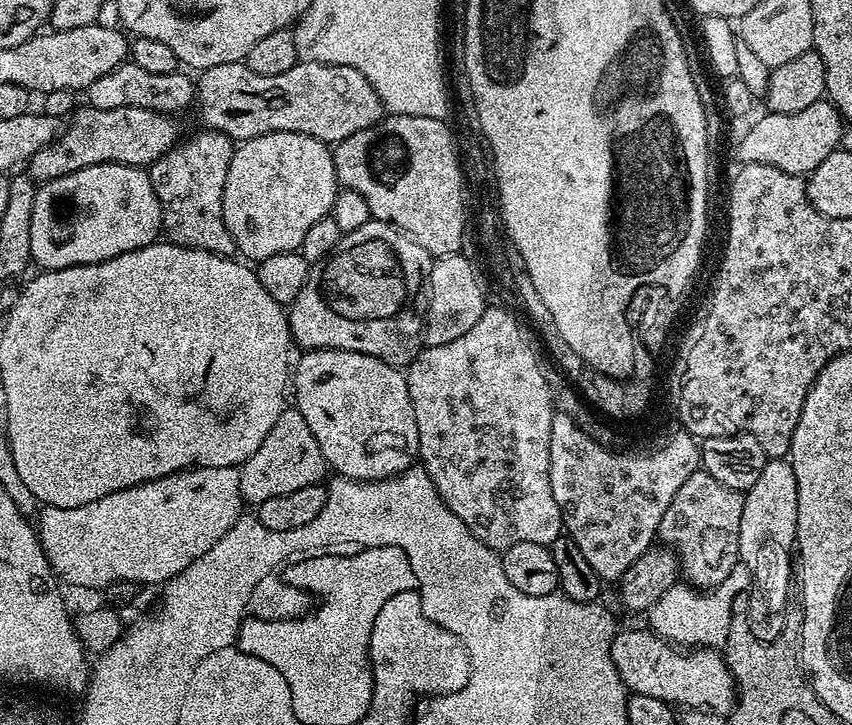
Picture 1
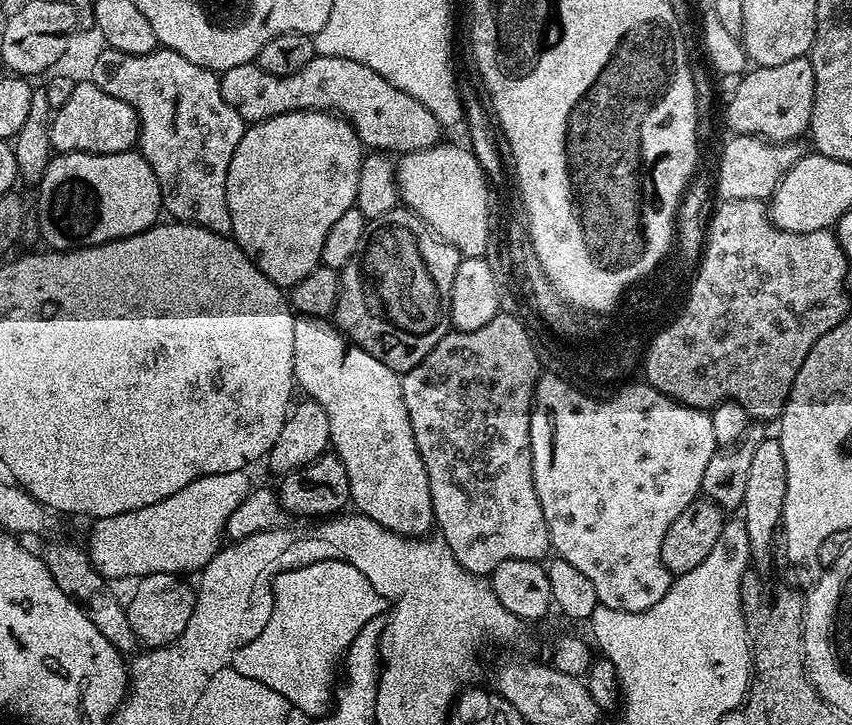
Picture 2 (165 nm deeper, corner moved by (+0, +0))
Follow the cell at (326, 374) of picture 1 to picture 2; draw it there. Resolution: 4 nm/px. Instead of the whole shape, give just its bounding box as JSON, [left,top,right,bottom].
[292,315,434,537]

